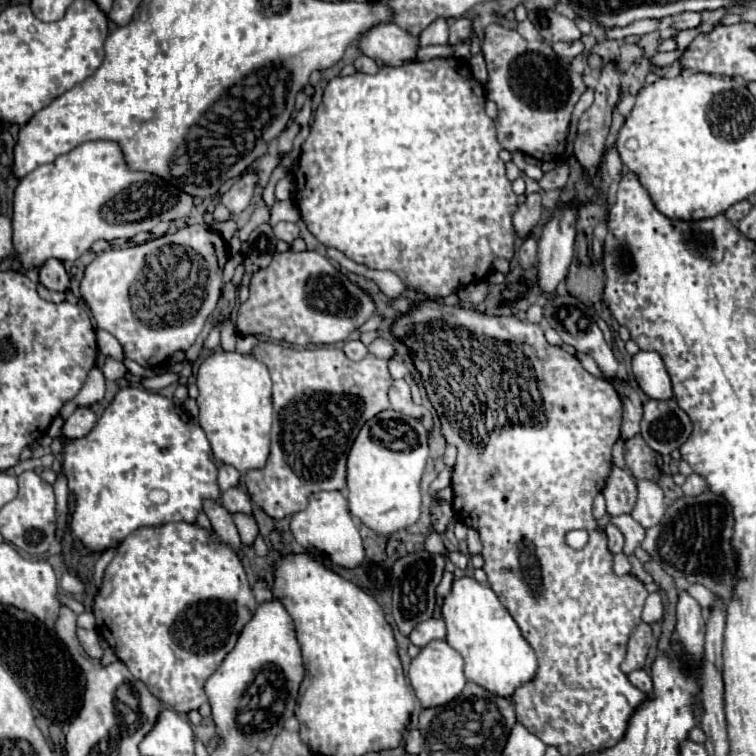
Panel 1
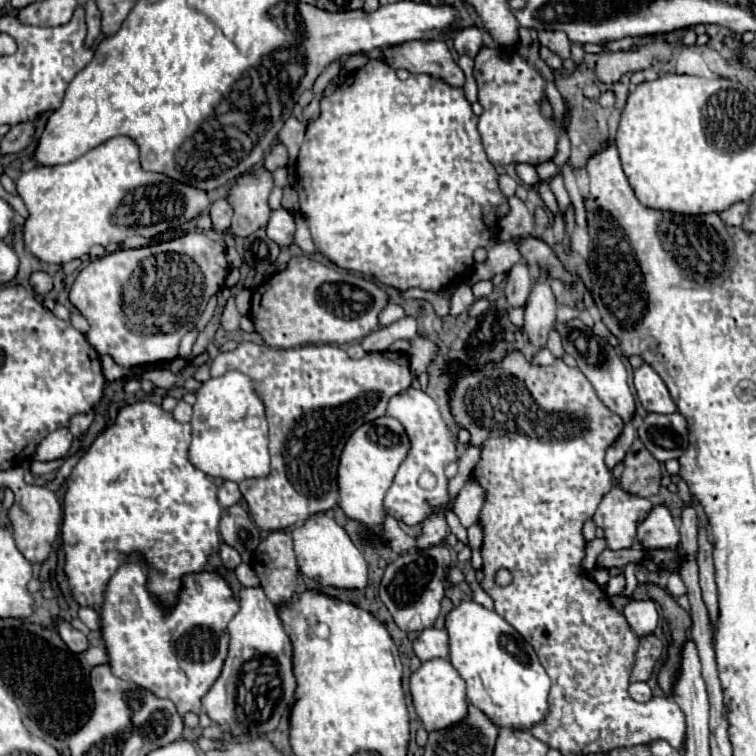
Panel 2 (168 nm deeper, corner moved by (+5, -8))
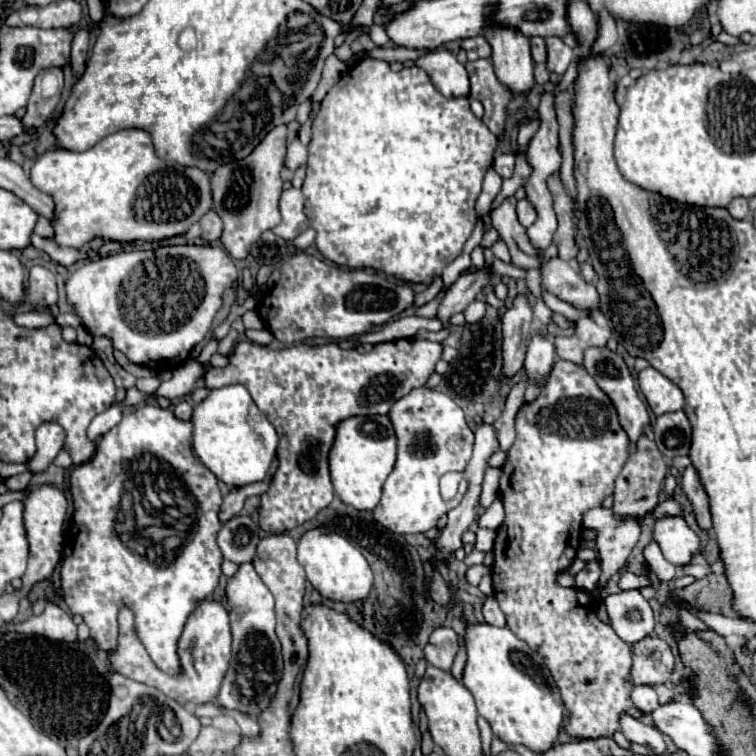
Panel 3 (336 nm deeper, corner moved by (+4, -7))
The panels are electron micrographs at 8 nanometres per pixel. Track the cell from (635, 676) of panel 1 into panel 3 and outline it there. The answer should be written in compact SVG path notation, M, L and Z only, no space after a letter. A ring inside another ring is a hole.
M635 686L633 688L633 694L631 694L631 700L633 704L643 710L645 714L653 712L657 706L659 706L659 700L657 700L657 694L651 686Z

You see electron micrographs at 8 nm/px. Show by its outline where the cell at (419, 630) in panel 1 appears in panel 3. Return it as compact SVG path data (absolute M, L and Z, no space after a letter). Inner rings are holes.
M435 628L431 632L431 638L427 642L427 646L423 648L425 660L441 670L449 670L455 654L459 652L459 642L457 642L457 634L451 628Z

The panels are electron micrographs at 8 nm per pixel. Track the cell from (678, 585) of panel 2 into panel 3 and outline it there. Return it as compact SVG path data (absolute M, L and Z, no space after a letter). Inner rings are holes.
M651 542L651 544L643 550L643 554L645 554L645 558L647 558L651 570L657 574L657 578L659 578L661 582L669 584L669 582L675 580L675 576L677 576L675 566L669 564L669 562L663 558L663 554L661 554L661 550L659 550L659 546L657 546L655 542Z

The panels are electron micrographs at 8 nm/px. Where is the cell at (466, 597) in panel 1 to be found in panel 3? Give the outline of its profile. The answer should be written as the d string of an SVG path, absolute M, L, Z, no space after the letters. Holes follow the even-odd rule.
M467 624L463 640L467 664L461 682L473 694L477 712L491 724L495 736L507 744L523 744L539 754L549 750L561 730L563 702L543 658L505 626Z

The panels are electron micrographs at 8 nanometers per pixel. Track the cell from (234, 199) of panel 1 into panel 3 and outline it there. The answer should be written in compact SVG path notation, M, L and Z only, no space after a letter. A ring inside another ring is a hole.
M209 210L203 218L201 218L201 236L205 242L217 242L221 232L223 232L223 220L219 218L219 214L215 214L215 210Z

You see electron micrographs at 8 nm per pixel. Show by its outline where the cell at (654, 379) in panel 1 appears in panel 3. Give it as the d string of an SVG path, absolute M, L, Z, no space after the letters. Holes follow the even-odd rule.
M647 366L645 370L641 370L637 382L655 416L665 412L677 412L683 408L683 392L655 368Z

